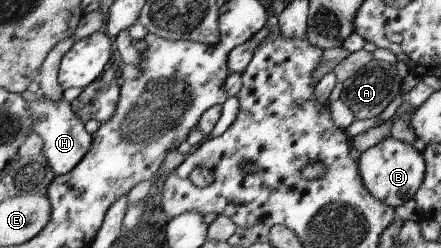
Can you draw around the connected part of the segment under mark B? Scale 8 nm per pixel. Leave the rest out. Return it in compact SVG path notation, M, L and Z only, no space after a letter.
M387 137L362 152L356 163L364 189L375 200L379 200L379 202L391 208L401 206L405 201L413 199L424 179L422 153L415 150L413 145L397 141L392 137Z

